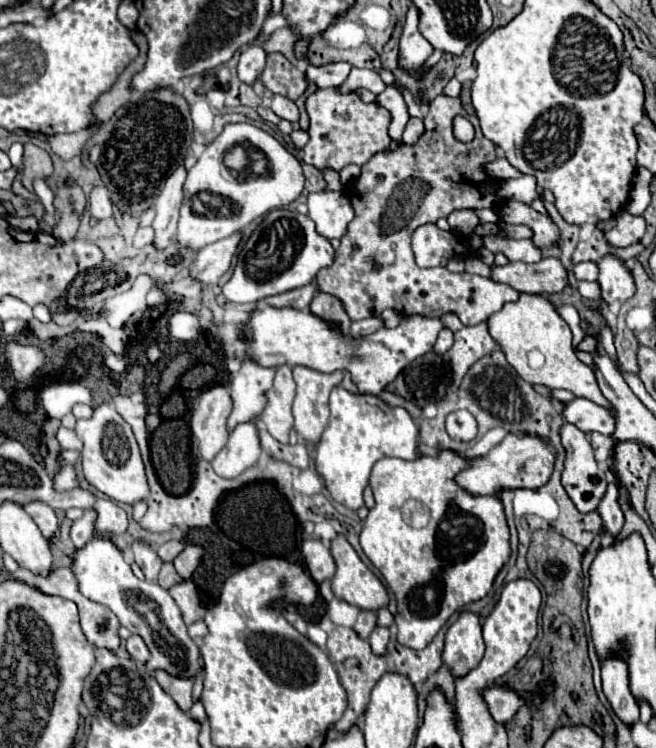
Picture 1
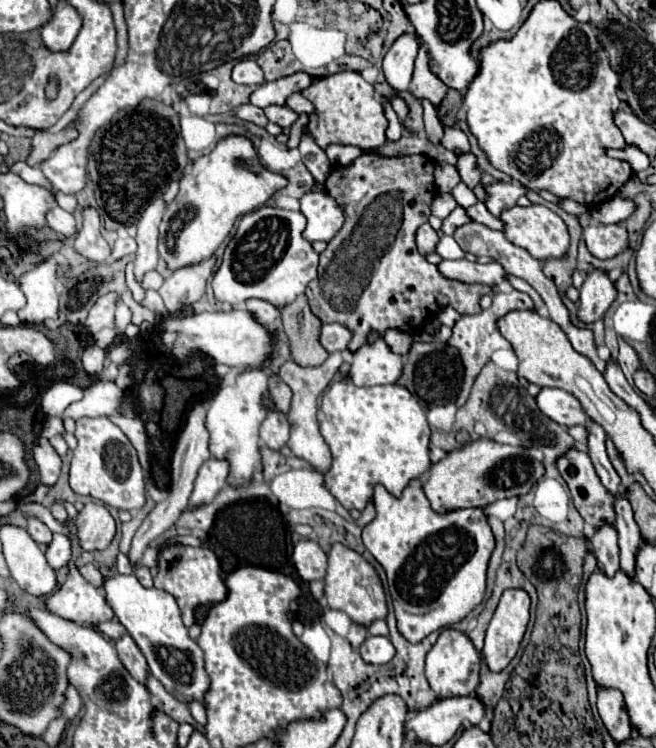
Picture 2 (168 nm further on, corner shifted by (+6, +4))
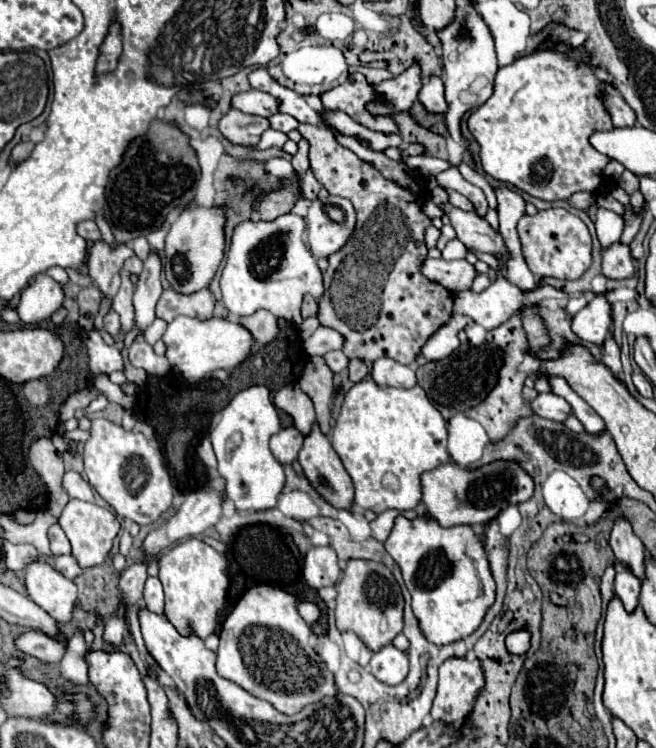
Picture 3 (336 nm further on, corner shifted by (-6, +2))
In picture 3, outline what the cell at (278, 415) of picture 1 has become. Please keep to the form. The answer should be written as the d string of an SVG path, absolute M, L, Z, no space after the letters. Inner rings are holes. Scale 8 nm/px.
M290 427L290 429L282 429L280 433L276 433L276 437L272 437L270 449L280 465L292 465L298 457L298 451L302 449L302 443L304 443L302 433Z

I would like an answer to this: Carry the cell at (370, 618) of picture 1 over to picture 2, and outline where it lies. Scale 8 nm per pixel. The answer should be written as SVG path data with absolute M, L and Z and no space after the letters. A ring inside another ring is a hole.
M352 623L350 633L348 633L348 641L352 643L352 647L358 649L364 639L366 639L366 627L364 625L358 625L358 623Z

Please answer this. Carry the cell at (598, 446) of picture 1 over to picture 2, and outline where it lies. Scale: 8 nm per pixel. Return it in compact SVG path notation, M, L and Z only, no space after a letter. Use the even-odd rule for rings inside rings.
M574 425L568 429L568 433L574 437L576 447L580 447L582 451L588 449L588 429L584 425Z

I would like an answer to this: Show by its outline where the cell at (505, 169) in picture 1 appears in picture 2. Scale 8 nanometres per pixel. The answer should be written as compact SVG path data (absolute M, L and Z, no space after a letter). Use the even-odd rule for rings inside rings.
M464 153L464 155L458 155L458 163L456 163L456 169L462 177L462 181L474 189L478 183L480 183L480 177L482 177L482 169L478 167L476 163L476 155L474 153Z

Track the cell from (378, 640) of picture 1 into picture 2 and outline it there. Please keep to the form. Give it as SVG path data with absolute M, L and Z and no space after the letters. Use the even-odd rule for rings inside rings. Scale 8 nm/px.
M370 635L362 645L360 645L360 655L366 663L372 665L384 665L394 657L394 645L390 643L388 637L374 637Z

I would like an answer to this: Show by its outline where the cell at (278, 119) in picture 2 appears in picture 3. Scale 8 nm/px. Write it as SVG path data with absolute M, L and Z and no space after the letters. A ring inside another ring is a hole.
M276 113L276 115L268 117L268 121L270 121L272 129L282 131L282 133L288 133L288 131L296 129L296 125L298 125L298 121L294 117L288 117L288 115L282 115L282 113Z

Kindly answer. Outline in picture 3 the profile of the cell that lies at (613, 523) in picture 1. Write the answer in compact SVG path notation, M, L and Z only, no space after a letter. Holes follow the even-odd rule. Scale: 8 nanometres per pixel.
M622 569L616 573L616 597L622 601L624 609L628 613L634 613L638 607L638 597L640 597L640 581L636 581L636 577L632 577L632 573L628 573L628 569Z

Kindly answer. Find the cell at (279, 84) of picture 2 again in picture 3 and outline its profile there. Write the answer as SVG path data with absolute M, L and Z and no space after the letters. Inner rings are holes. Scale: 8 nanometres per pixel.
M256 89L234 95L230 105L232 105L232 109L238 109L248 115L270 117L276 113L276 99L264 91L256 91Z

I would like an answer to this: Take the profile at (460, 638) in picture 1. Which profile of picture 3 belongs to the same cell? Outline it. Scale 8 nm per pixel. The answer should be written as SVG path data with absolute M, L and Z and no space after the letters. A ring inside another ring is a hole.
M454 657L444 661L444 665L440 667L438 693L430 711L432 719L458 727L472 711L474 699L482 687L484 673L478 659L468 661L466 657Z

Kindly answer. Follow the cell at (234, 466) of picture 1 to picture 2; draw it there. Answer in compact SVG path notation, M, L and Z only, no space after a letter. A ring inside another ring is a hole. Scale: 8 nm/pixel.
M208 459L202 467L200 473L196 477L194 483L194 491L190 495L190 509L210 503L214 499L214 495L228 483L228 475L230 475L230 463L228 459Z

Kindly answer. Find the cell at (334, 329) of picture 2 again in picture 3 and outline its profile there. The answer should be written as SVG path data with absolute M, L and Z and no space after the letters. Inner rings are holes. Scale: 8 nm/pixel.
M318 327L304 341L304 349L308 355L324 355L332 349L342 349L342 345L344 345L344 337L340 337L340 333L336 333L334 329L328 329L328 327Z

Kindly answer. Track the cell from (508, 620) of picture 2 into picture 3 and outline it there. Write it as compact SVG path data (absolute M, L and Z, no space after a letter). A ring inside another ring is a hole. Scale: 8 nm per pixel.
M516 631L516 633L510 633L506 637L506 645L508 645L508 651L510 653L516 653L516 655L524 655L530 647L530 633L528 631Z

